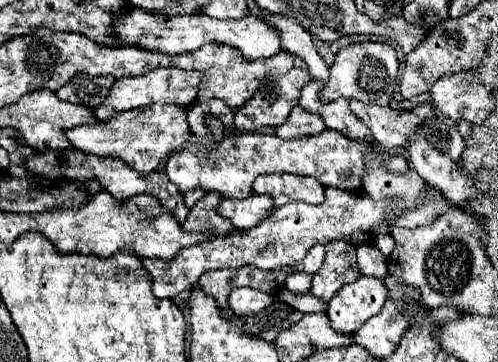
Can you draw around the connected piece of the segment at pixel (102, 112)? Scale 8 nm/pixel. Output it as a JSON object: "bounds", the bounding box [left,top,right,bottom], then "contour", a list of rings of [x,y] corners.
{"bounds":[94,68,202,122],"contour":[[[154,68],[154,70],[150,70],[142,76],[120,78],[112,86],[108,98],[104,100],[104,106],[98,106],[98,110],[94,110],[94,112],[102,122],[108,122],[118,112],[150,106],[152,102],[184,102],[188,106],[198,96],[200,80],[202,80],[200,72],[186,72],[186,70],[180,70],[180,68]]]}

